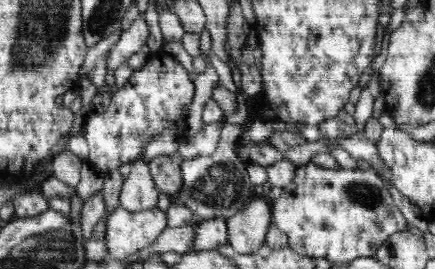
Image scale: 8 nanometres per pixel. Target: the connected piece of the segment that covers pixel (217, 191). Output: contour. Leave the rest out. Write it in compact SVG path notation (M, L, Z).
M226 122L224 130L218 138L216 150L211 155L196 159L184 159L181 162L181 172L184 186L176 194L168 194L172 205L192 206L192 202L212 206L216 212L214 216L224 216L224 219L234 216L249 200L255 196L253 184L250 182L246 164L239 160L234 152L234 142L243 133L244 127L241 125Z

